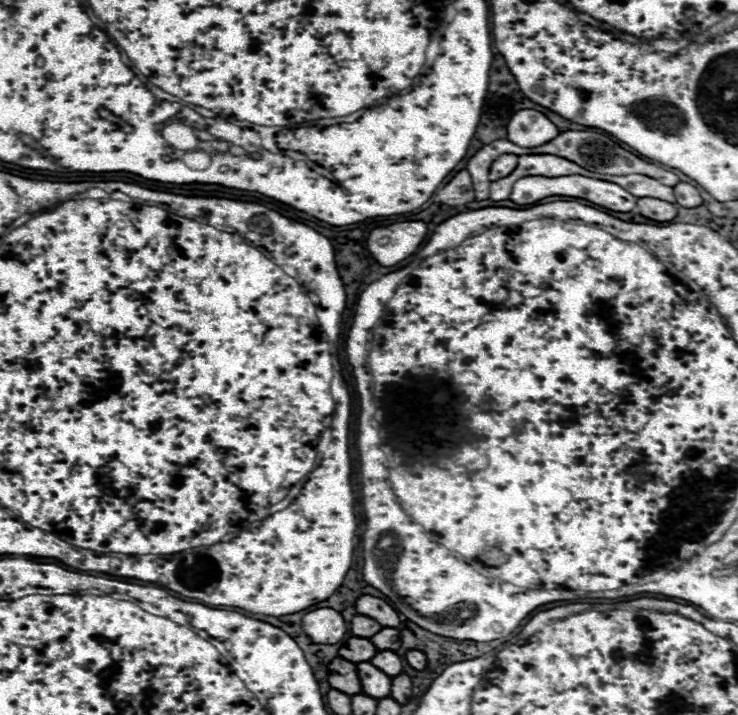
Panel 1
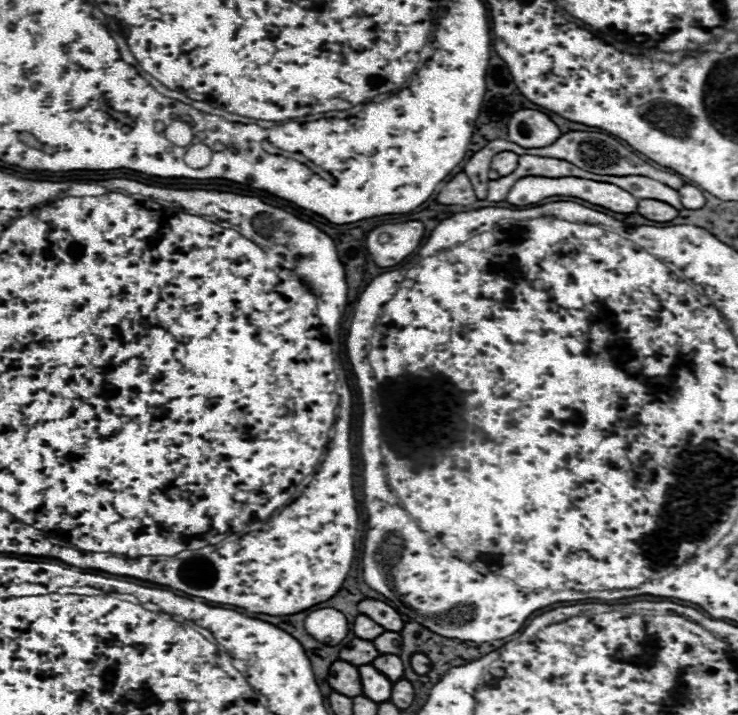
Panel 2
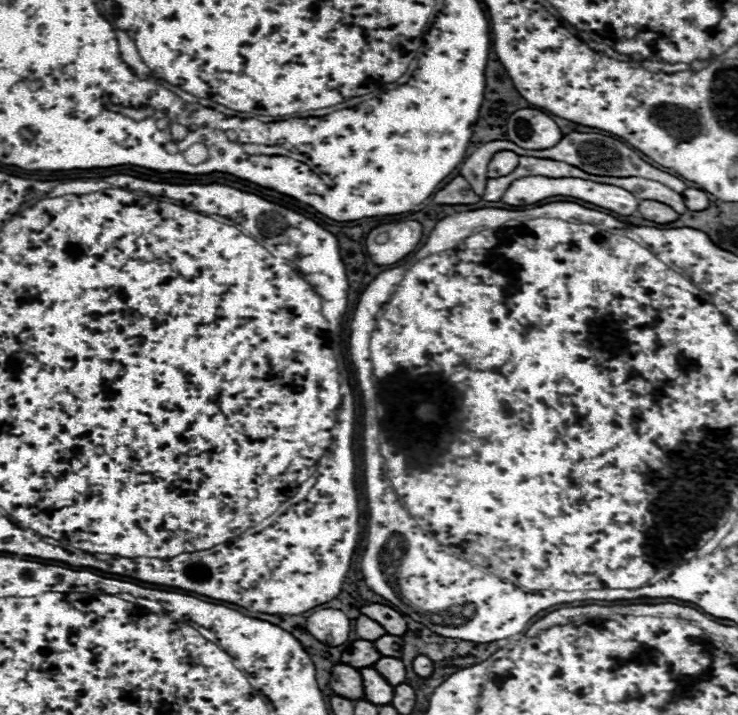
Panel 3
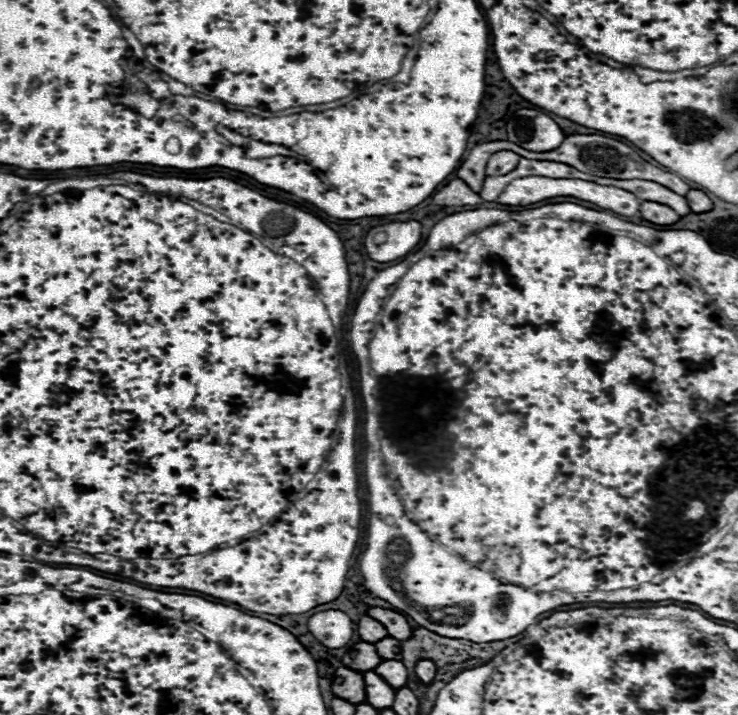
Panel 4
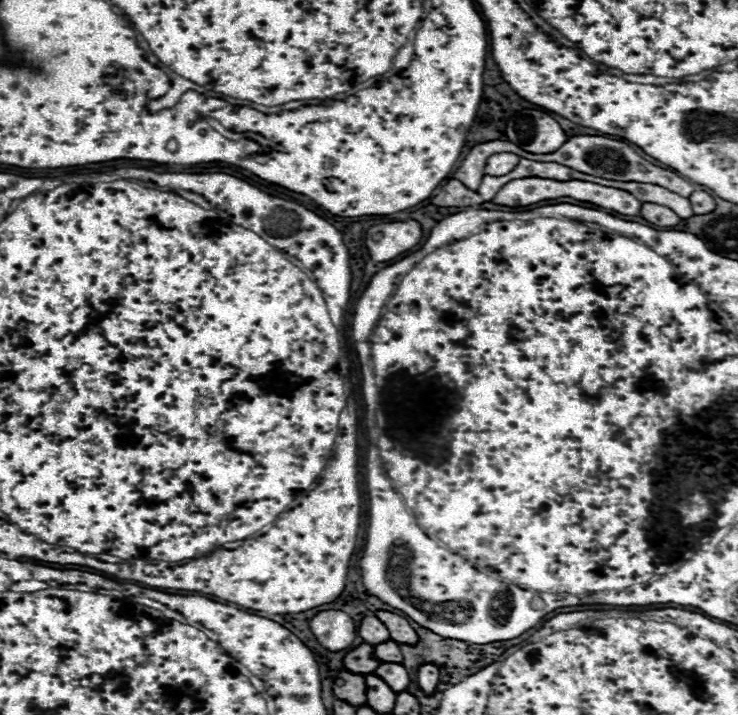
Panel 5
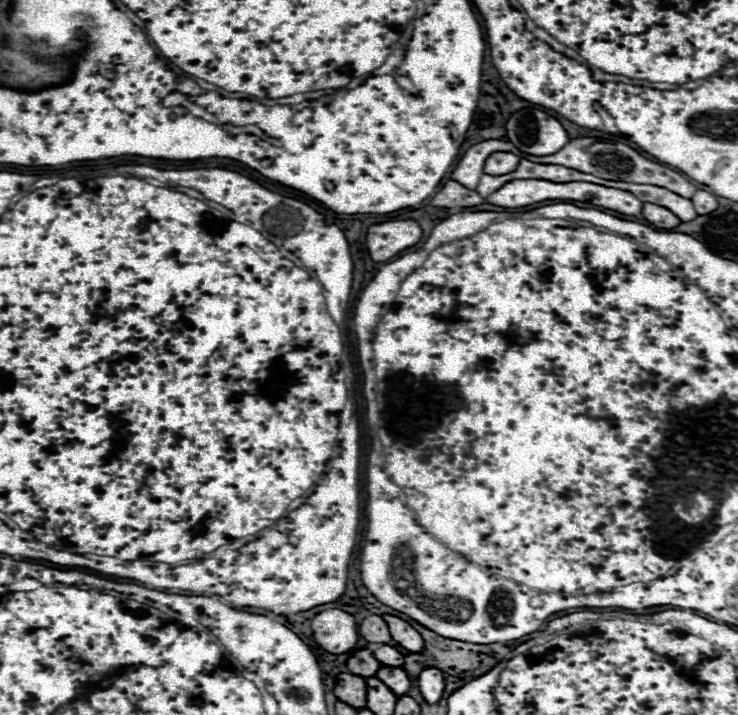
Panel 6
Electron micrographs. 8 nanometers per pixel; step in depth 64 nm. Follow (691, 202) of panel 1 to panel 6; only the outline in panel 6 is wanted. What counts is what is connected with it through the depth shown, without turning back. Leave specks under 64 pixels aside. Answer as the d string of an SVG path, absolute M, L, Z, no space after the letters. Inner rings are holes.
M698 190L696 196L692 196L692 204L694 204L698 214L710 214L710 212L714 212L718 208L716 196L706 192L706 190Z

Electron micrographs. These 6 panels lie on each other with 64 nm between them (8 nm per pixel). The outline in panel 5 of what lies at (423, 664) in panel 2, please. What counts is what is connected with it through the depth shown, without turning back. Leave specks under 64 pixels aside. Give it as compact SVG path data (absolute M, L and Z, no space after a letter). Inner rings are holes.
M424 664L418 670L418 684L422 688L424 694L434 694L438 688L438 680L440 680L440 670L434 664Z

